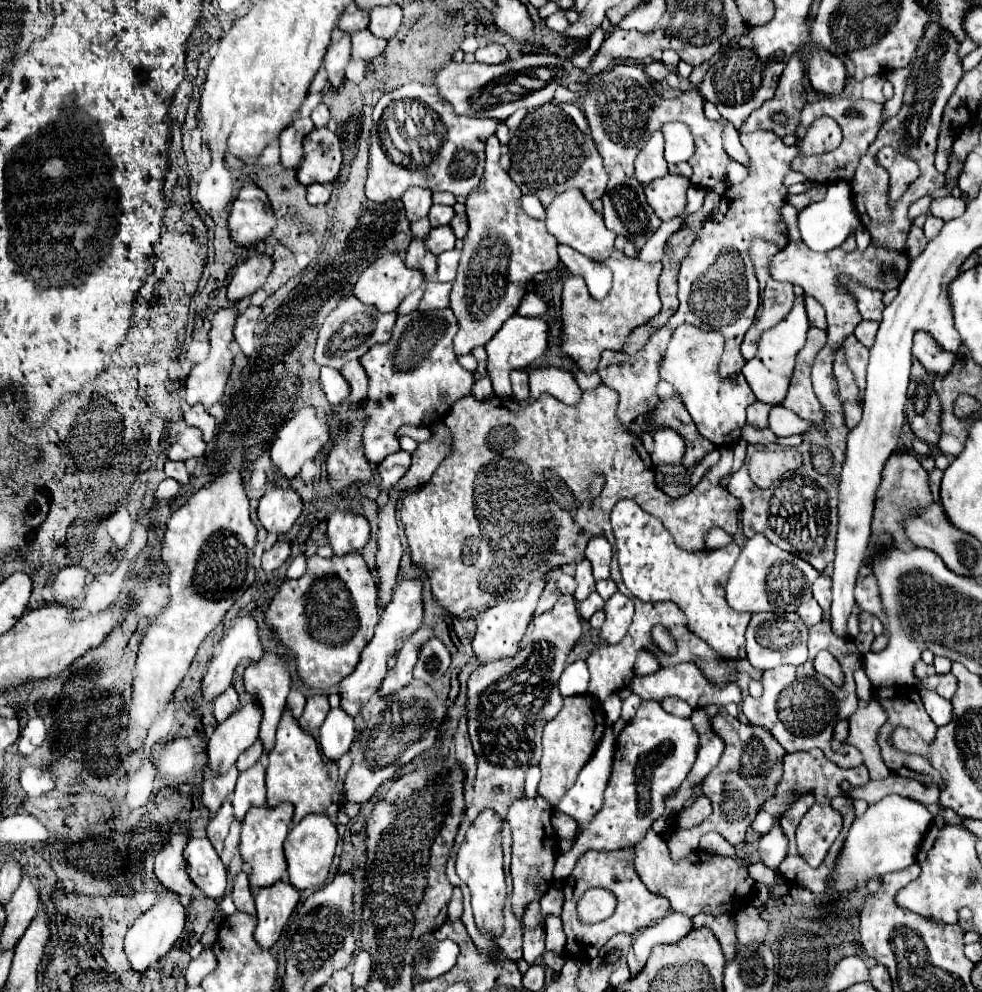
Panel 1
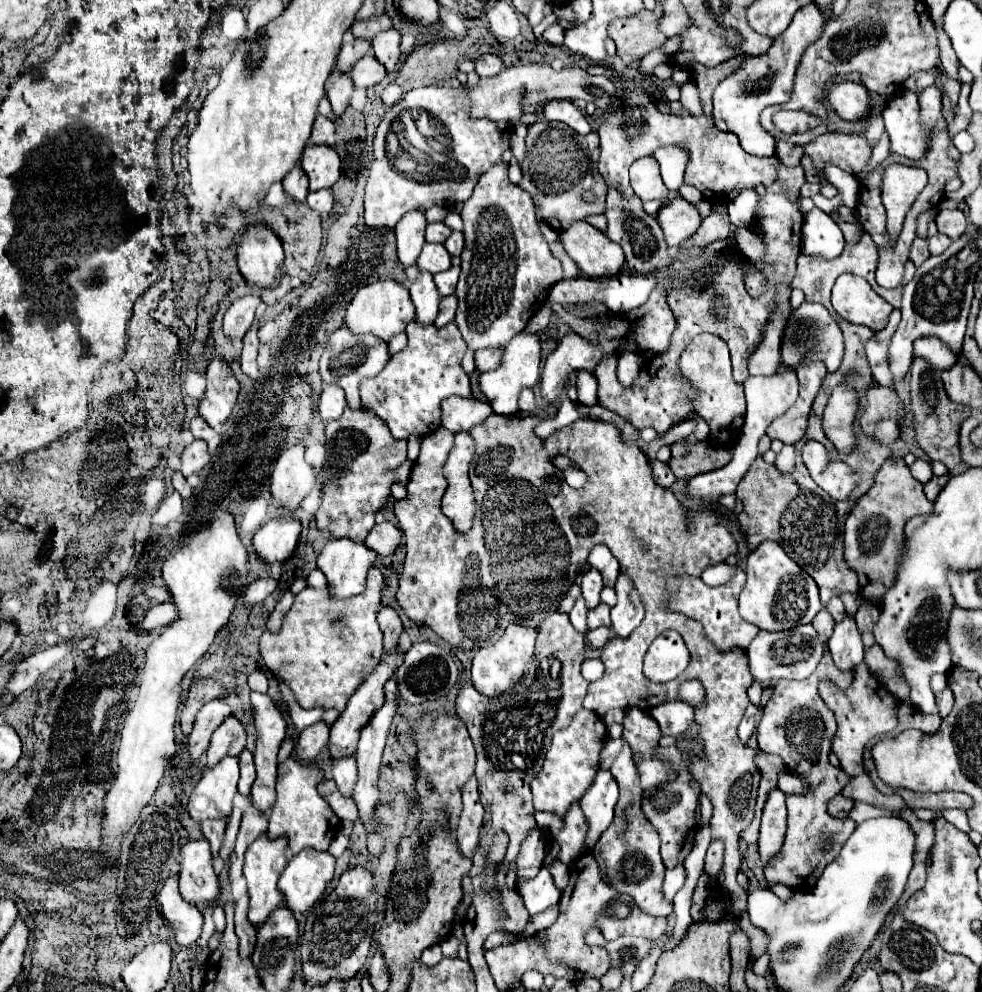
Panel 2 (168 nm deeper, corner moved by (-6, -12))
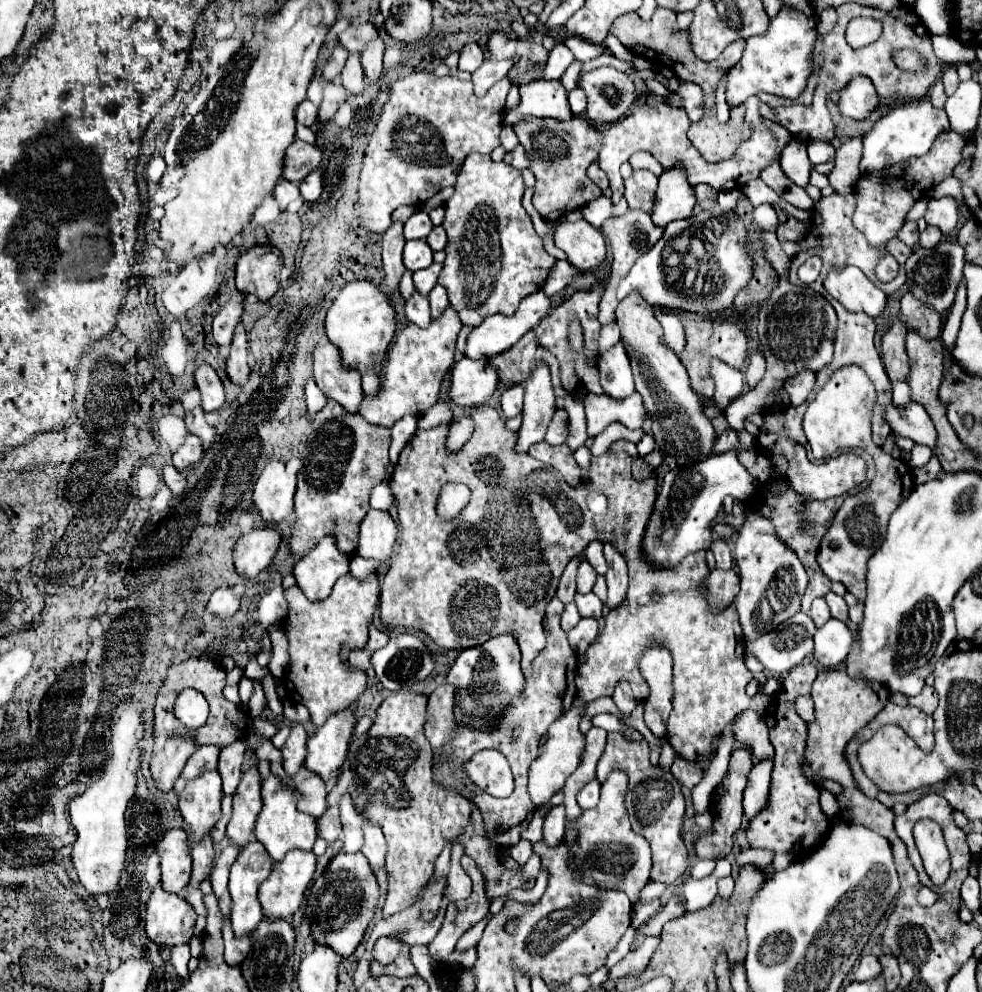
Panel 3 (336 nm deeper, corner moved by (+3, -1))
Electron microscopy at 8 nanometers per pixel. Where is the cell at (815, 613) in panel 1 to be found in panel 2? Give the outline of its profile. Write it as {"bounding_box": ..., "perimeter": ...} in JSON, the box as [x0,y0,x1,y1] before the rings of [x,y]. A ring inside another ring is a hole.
{"bounding_box":[812,608,834,640],"perimeter":[[[822,608],[816,618],[812,620],[812,626],[816,628],[816,632],[820,634],[822,640],[828,640],[832,636],[832,628],[834,628],[834,618],[830,616],[830,612],[826,608]]]}

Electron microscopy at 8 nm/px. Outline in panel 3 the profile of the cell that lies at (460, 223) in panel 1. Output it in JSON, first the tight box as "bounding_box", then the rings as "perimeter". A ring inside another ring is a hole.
{"bounding_box":[427,225,447,251],"perimeter":[[[439,225],[439,227],[433,227],[433,231],[429,233],[429,237],[427,237],[427,243],[429,243],[429,247],[433,249],[433,251],[441,251],[441,249],[445,249],[445,245],[447,245],[447,233],[445,233],[445,229]]]}

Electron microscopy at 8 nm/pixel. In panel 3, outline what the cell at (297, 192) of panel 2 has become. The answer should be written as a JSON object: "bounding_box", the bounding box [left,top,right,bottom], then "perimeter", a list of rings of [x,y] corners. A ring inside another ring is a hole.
{"bounding_box":[273,177,299,209],"perimeter":[[[281,177],[281,179],[277,181],[275,189],[273,189],[273,195],[275,195],[279,207],[285,209],[291,201],[295,201],[295,199],[299,197],[299,187],[297,187],[295,183],[291,183],[291,181],[287,181],[287,179]]]}

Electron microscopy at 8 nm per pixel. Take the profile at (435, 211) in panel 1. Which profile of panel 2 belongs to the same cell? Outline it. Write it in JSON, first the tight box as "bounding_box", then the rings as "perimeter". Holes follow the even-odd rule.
{"bounding_box":[426,222,450,244],"perimeter":[[[436,222],[436,224],[428,224],[426,226],[426,242],[434,242],[434,244],[442,244],[448,236],[450,236],[450,228],[444,226],[442,222]]]}

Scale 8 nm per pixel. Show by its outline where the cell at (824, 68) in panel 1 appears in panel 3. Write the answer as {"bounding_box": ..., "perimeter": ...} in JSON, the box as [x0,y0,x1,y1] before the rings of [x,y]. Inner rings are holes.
{"bounding_box":[837,77,879,119],"perimeter":[[[853,77],[839,93],[837,107],[845,117],[865,119],[879,105],[879,95],[867,77]]]}

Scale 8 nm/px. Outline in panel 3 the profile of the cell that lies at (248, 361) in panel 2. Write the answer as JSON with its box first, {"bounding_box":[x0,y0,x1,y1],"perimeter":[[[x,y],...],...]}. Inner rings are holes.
{"bounding_box":[227,323,249,385],"perimeter":[[[243,323],[235,327],[233,333],[233,343],[231,343],[231,353],[227,359],[227,375],[233,383],[245,385],[249,379],[249,363],[247,363],[247,331]]]}

